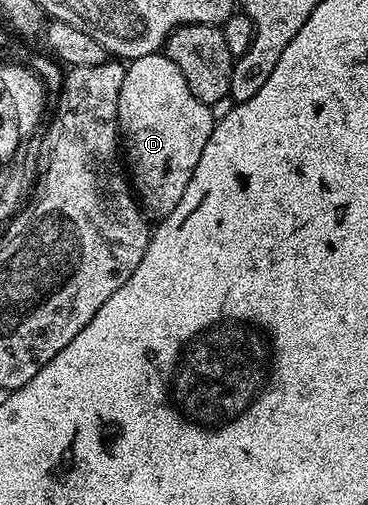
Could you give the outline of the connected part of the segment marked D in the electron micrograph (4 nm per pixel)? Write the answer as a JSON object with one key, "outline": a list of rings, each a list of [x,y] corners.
{"outline":[[[157,52],[131,59],[125,65],[116,124],[130,185],[145,215],[152,220],[170,216],[182,200],[194,168],[198,168],[206,140],[210,140],[212,108],[192,95],[178,64]]]}

